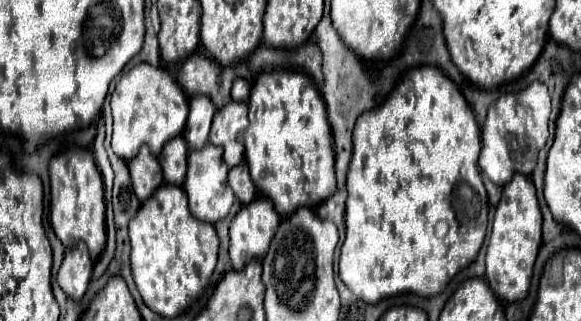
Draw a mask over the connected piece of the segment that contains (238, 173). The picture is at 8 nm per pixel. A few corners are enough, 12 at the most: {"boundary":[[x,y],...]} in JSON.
{"boundary":[[241,162],[229,170],[229,186],[241,204],[255,198],[249,166]]}

